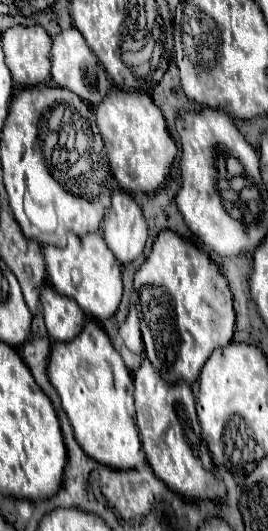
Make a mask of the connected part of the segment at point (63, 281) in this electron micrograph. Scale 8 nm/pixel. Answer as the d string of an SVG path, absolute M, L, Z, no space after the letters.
M93 232L93 234L85 234L83 238L73 236L65 248L45 246L43 254L45 254L49 282L59 294L73 298L81 306L81 310L97 322L103 322L115 314L123 294L121 264L107 248L101 234Z

